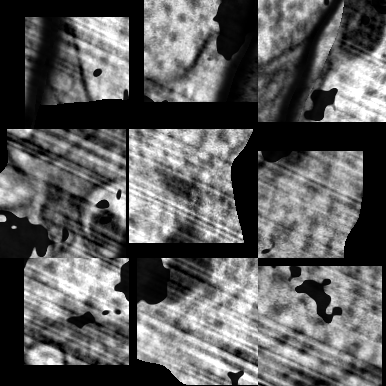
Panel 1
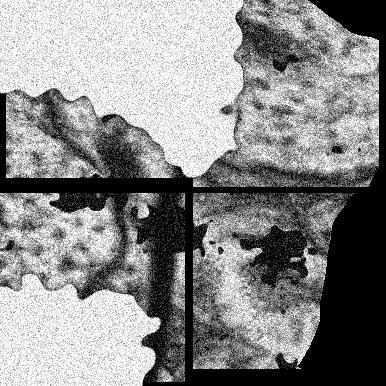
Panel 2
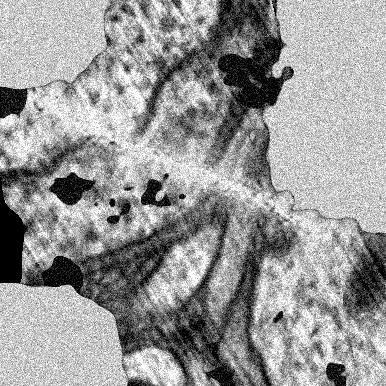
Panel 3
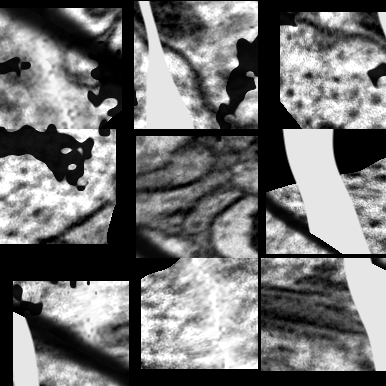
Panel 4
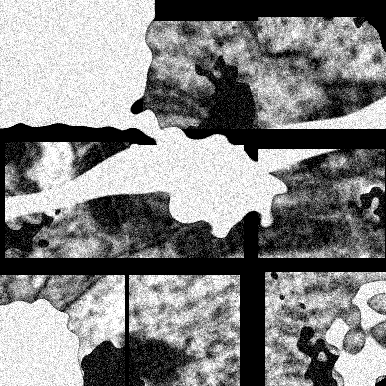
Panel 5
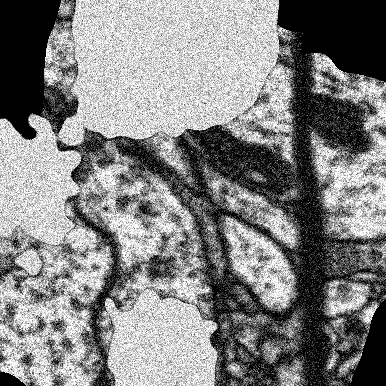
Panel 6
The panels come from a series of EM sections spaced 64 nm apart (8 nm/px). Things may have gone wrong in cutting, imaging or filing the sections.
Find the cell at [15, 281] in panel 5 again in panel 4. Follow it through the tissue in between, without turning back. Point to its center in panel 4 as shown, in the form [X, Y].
[201, 215]

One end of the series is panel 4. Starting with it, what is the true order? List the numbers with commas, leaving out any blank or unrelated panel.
4, 2, 3, 6, 1, 5

